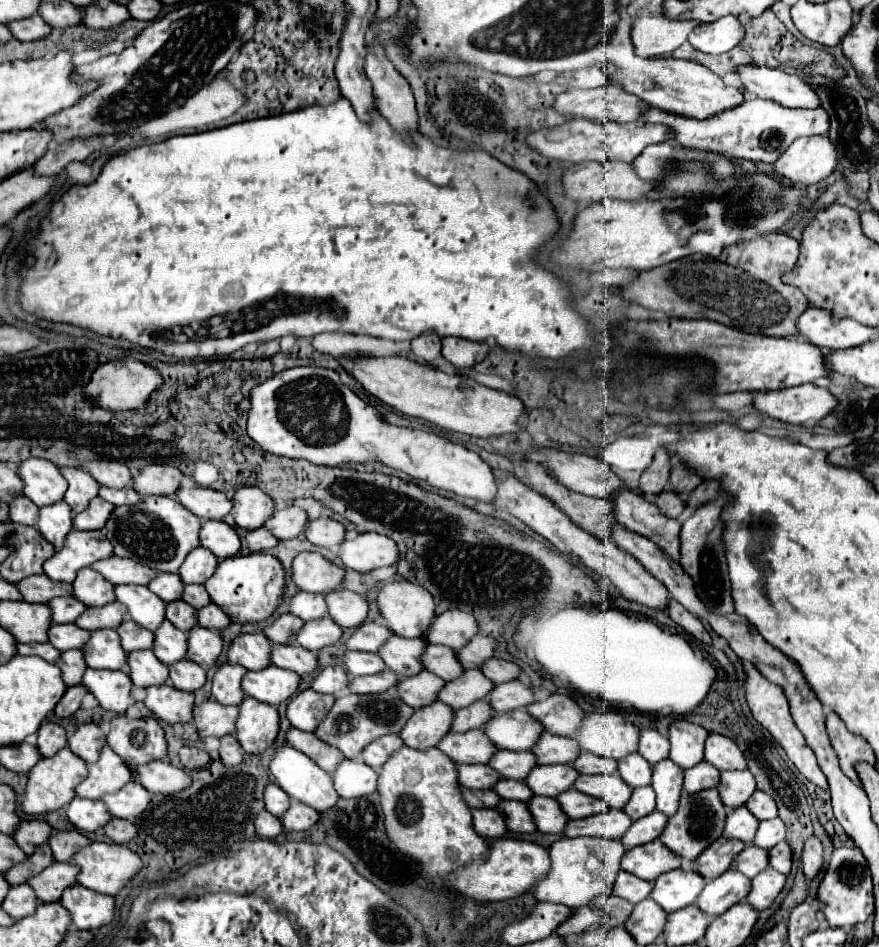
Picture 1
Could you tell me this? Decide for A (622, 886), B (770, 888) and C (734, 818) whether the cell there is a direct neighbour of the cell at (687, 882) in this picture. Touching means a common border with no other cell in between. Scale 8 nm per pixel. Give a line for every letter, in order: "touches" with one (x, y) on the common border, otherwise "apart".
A: touches (652, 889)
B: apart
C: apart

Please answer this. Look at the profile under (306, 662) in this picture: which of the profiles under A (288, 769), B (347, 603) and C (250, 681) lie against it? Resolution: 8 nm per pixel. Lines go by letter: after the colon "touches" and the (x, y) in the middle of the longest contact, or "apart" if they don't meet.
A: apart
B: apart
C: touches (286, 669)

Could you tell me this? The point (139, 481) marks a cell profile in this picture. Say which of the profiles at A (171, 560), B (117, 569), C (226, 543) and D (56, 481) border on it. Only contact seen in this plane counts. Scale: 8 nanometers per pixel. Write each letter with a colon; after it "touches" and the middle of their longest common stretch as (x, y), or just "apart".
A: touches (158, 495)
B: apart
C: apart
D: apart

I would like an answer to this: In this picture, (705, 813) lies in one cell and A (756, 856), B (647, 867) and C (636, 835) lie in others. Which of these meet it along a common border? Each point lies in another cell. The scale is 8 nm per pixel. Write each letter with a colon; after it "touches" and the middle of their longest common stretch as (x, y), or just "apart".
A: apart
B: touches (670, 849)
C: touches (663, 828)

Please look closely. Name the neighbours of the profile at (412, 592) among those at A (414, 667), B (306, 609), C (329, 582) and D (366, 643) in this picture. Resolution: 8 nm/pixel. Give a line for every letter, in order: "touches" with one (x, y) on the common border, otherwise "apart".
A: touches (409, 637)
B: apart
C: apart
D: touches (389, 627)

